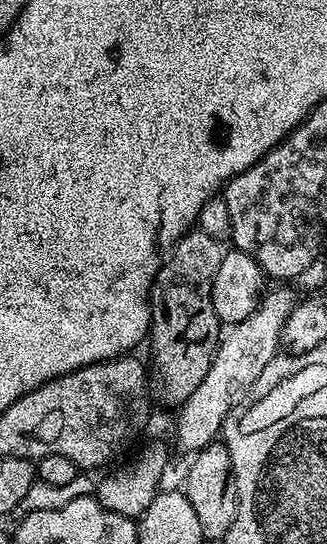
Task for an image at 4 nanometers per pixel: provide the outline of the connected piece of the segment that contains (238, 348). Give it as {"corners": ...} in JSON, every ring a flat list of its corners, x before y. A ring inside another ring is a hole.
{"corners":[[279,285,276,291,268,290,259,300,257,309,245,317,245,321,232,323,222,332,219,348,215,351,213,361,209,365,209,373,205,373,205,381,193,389,193,397,189,397,178,408,175,419,175,443,183,451,194,453,220,438,219,430,227,419,227,414,247,395,247,390,267,371,267,366,281,351,279,338,285,321,289,321,289,313,295,307,297,295,290,291,290,286]]}

